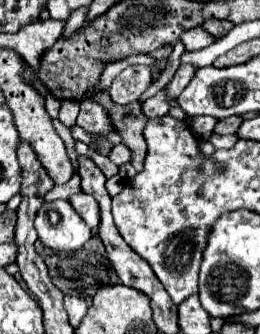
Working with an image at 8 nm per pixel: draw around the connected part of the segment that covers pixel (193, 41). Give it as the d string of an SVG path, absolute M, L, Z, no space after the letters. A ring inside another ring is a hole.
M194 27L194 29L184 31L180 39L186 45L186 51L196 51L196 49L208 47L208 45L212 45L216 41L216 37L208 35L208 31L204 31L202 27Z

